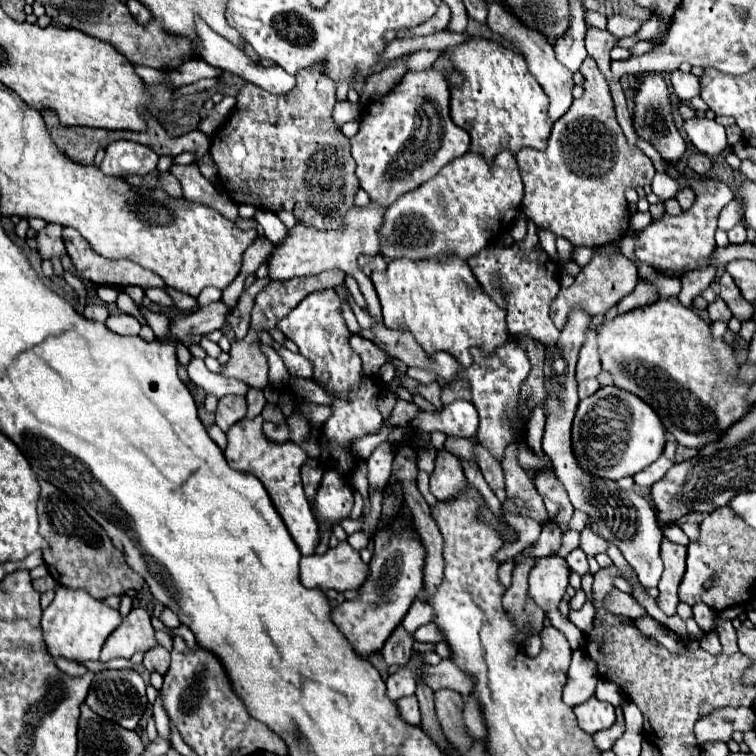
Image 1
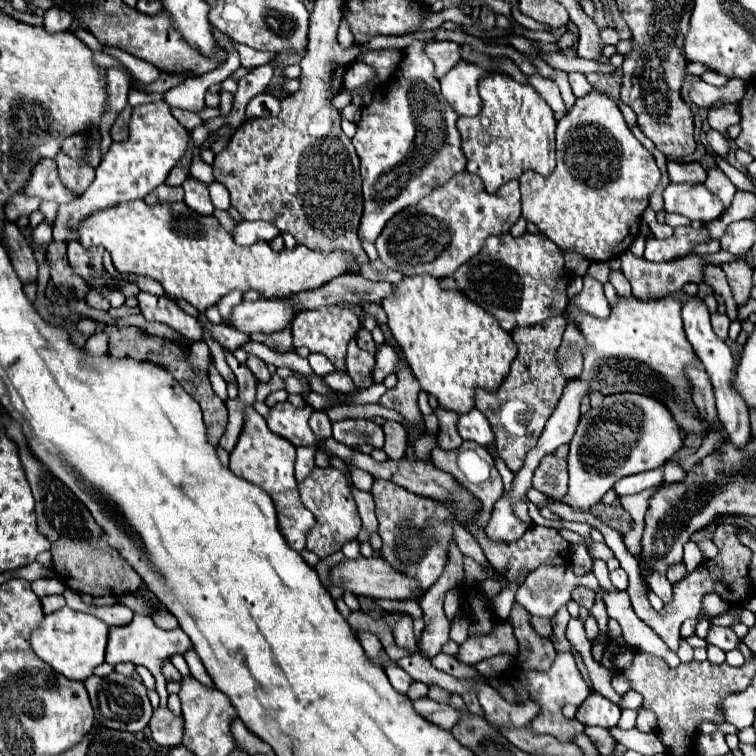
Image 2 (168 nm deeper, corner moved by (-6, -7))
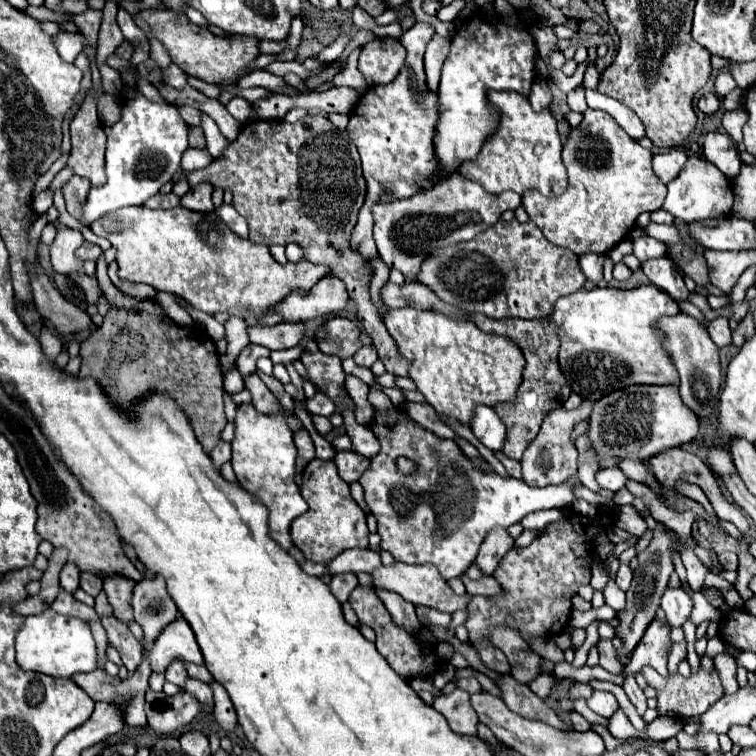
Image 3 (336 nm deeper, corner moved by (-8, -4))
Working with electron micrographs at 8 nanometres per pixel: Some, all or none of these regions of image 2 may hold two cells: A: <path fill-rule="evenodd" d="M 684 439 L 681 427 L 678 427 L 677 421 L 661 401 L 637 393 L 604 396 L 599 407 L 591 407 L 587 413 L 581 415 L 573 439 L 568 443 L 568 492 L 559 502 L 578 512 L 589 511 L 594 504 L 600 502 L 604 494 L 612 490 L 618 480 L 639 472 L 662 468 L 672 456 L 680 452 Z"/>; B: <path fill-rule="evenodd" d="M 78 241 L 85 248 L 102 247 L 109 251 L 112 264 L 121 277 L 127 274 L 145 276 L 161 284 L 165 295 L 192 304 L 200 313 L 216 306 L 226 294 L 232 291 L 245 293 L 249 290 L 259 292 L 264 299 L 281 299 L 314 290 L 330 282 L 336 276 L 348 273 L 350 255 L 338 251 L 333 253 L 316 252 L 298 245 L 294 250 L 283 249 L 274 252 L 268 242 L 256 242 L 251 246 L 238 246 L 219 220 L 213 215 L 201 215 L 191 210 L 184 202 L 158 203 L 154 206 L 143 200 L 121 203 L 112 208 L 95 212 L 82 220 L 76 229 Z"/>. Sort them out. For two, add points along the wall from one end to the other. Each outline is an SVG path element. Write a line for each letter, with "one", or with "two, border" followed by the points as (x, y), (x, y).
A: one
B: one

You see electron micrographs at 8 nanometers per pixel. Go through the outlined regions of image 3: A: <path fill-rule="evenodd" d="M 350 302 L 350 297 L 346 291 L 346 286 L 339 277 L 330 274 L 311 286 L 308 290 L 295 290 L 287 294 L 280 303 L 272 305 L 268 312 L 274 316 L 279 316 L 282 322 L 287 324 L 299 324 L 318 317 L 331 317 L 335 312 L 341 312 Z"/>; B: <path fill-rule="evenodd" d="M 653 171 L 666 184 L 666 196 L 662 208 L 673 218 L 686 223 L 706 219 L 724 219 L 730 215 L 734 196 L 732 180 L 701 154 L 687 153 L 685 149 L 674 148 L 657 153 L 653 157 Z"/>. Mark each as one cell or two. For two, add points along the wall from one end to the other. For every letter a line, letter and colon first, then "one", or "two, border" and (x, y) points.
A: one
B: two, border (688, 153), (686, 163), (676, 177), (666, 184)

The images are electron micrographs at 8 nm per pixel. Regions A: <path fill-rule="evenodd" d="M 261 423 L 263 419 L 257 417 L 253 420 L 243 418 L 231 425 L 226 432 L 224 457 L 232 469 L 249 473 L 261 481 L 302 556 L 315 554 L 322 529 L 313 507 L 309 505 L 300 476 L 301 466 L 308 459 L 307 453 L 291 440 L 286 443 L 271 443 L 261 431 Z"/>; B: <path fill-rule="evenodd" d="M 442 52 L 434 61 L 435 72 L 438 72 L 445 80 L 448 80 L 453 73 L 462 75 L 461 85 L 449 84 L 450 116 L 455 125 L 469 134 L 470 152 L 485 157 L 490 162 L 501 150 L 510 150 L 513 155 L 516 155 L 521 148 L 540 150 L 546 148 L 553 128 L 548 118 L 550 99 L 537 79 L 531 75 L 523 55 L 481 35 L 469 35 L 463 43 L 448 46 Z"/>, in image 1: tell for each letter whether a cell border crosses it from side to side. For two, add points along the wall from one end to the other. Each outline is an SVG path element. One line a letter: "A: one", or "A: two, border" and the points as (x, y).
A: one
B: one

